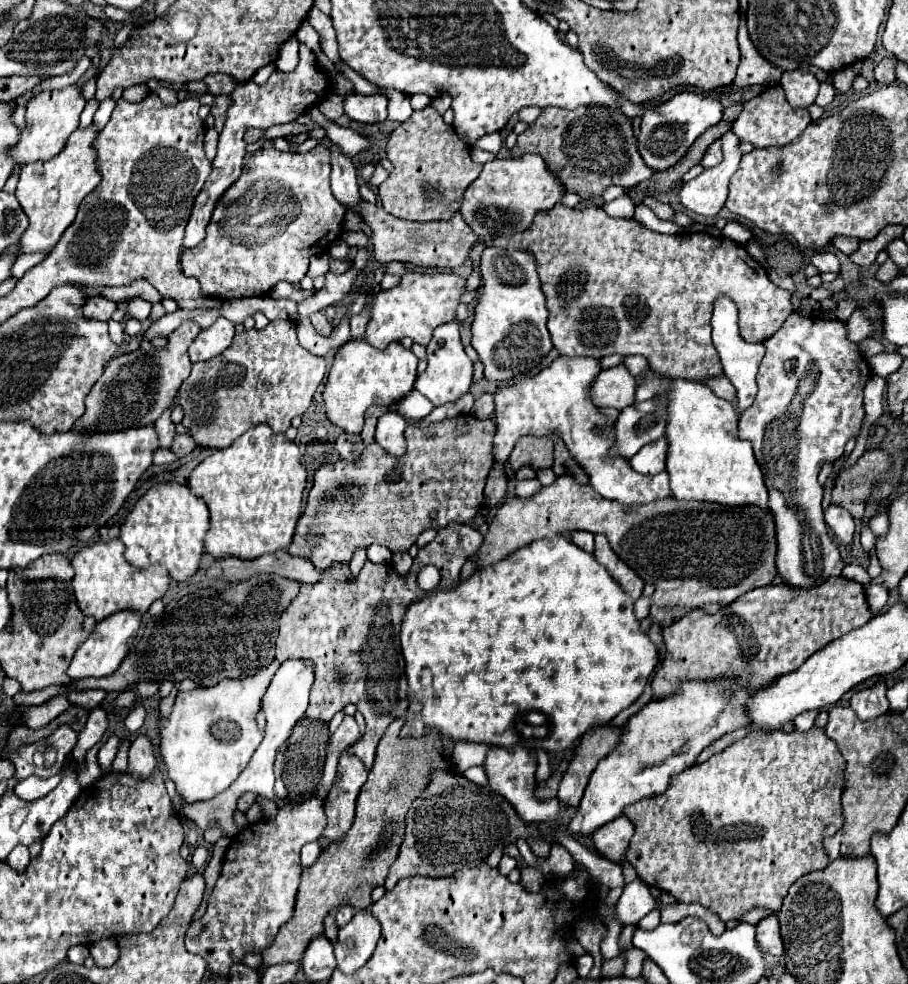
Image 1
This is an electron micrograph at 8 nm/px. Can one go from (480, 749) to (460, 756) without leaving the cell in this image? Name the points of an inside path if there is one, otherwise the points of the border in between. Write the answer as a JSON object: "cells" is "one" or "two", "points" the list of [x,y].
{"cells":"one","points":[[470,756]]}

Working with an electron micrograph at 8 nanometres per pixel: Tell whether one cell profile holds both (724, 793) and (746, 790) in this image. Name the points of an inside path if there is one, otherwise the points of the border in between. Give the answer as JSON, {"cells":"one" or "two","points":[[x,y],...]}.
{"cells":"one","points":[[736,796]]}

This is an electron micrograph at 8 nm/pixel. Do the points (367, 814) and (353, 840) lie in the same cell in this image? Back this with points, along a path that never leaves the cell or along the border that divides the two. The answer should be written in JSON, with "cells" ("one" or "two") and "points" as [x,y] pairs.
{"cells":"one","points":[[356,827]]}

